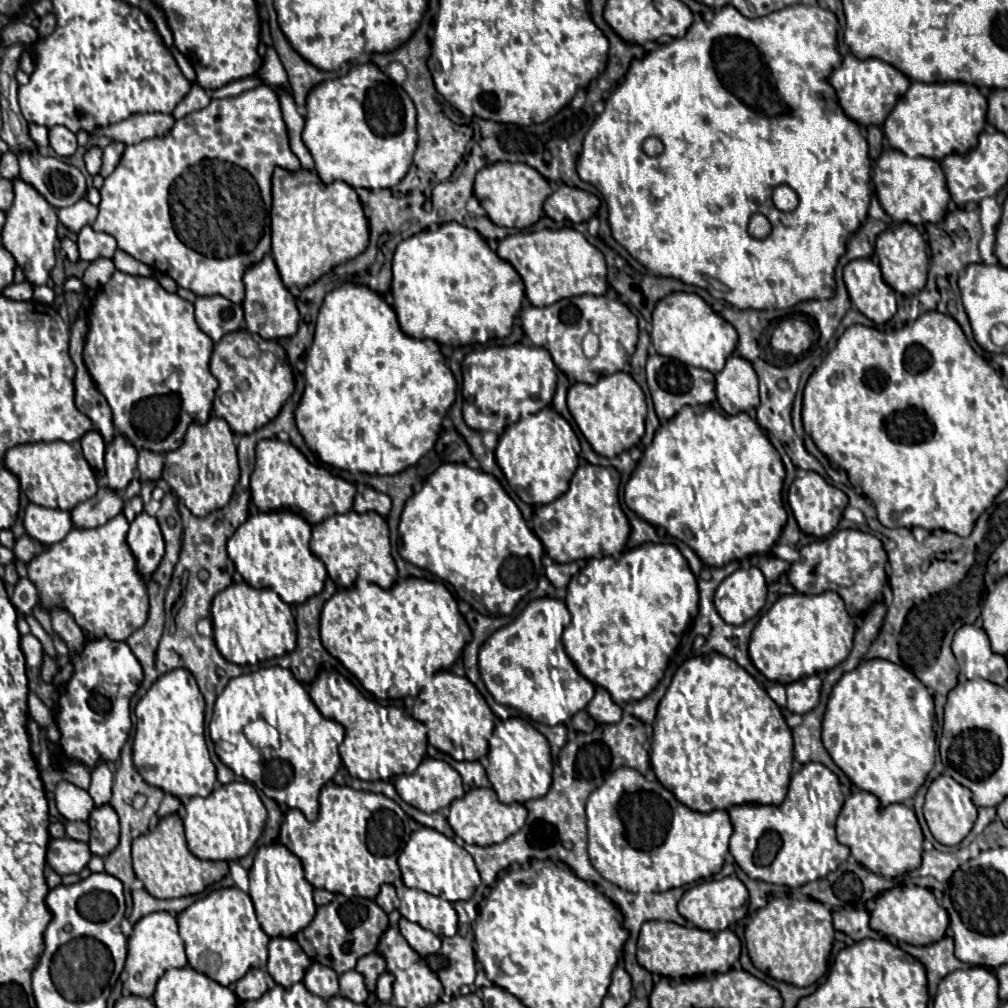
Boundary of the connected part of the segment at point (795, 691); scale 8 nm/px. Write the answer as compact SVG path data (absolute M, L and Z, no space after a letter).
M808 676L786 684L786 694L788 694L786 708L794 714L810 712L818 704L820 686L822 686L822 680L818 676Z

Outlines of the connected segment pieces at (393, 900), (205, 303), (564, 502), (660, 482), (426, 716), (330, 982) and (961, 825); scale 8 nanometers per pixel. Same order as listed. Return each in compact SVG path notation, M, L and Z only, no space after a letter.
M388 884L388 886L382 886L376 902L378 902L386 912L392 912L394 908L398 908L398 896L396 896L394 886L390 886L390 884Z
M198 296L194 302L194 313L202 332L206 332L214 342L244 326L242 306L232 304L224 296Z
M588 462L578 466L576 474L572 476L568 492L564 492L560 498L556 498L550 504L542 504L542 506L534 508L532 528L534 528L534 534L540 538L540 542L544 544L548 556L560 564L574 562L580 558L604 558L608 554L612 554L616 558L616 554L622 554L622 548L630 534L628 518L624 516L624 512L620 508L620 500L618 500L618 484L614 482L610 470L604 466L588 464Z
M698 404L698 406L684 406L674 418L670 418L666 424L662 424L656 430L652 444L644 450L632 478L628 480L628 484L624 488L624 502L628 504L630 510L634 510L646 522L650 522L654 526L664 526L668 530L668 534L672 534L674 538L680 538L684 544L692 546L692 550L696 550L696 554L700 556L700 560L706 566L724 566L730 560L740 560L744 556L752 556L752 554L766 554L778 542L780 532L786 524L786 510L784 510L784 502L782 502L782 482L784 482L784 464L780 460L780 454L770 444L768 436L756 424L754 418L750 418L746 412L738 412L738 414L730 416L726 412L720 412L714 406Z
M448 670L436 672L422 692L414 700L412 716L428 728L428 742L440 752L450 754L456 760L478 760L488 754L488 736L494 728L494 714L486 704L478 688L468 682L466 676L452 674Z
M312 962L306 970L304 986L320 998L332 998L338 994L338 974L328 966Z
M938 776L928 792L926 792L926 804L924 804L924 818L932 832L932 836L946 846L960 844L962 838L972 830L972 824L976 820L976 806L972 804L972 792L964 786L960 786L952 776Z

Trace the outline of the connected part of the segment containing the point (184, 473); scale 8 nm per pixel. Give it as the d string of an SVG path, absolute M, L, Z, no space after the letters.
M210 414L206 424L192 422L182 444L166 454L162 478L168 482L174 494L184 500L186 508L194 516L206 516L212 510L226 506L240 478L234 432L230 430L228 422L214 414Z

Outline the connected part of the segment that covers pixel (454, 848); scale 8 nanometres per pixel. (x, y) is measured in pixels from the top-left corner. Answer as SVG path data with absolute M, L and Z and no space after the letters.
M420 828L410 834L408 844L398 856L398 866L408 888L418 888L434 896L442 894L448 898L448 902L468 900L480 884L480 874L472 856L452 838L446 838L434 828Z

